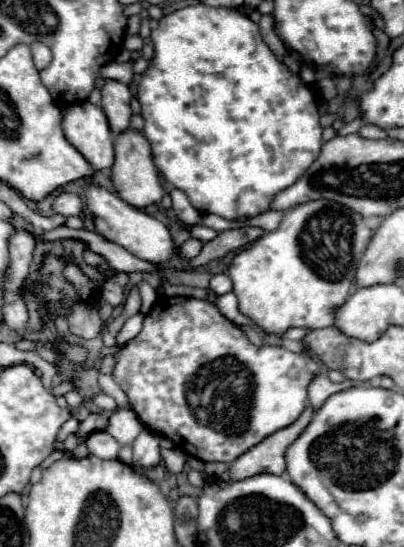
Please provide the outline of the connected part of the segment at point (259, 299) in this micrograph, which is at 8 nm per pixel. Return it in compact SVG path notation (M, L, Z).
M313 200L293 206L283 212L283 220L277 230L263 234L243 252L239 252L229 264L229 278L233 282L233 294L239 300L239 312L251 318L267 334L285 334L289 328L307 326L307 328L325 328L335 324L335 312L345 304L357 264L365 252L367 242L371 240L373 230L367 226L365 218L339 202Z

